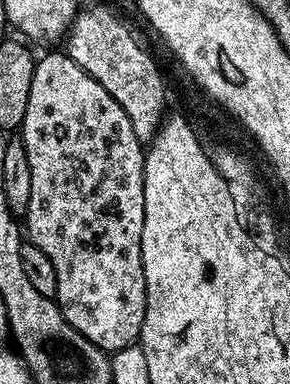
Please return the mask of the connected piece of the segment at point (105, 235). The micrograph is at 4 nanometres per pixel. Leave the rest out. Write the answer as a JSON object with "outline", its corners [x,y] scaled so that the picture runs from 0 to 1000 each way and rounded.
{"outline":[[[183,133],[124,156],[114,167],[107,201],[107,253],[93,253],[93,294],[79,294],[79,315],[66,333],[66,359],[86,380],[93,422],[107,445],[103,531],[79,563],[83,589],[93,594],[97,630],[117,633],[162,669],[176,669],[176,690],[190,690],[190,721],[203,721],[193,792],[207,799],[217,826],[300,888],[314,888],[338,909],[386,919],[455,904],[483,885],[486,849],[500,833],[500,797],[507,794],[507,753],[500,750],[500,714],[493,711],[493,576],[500,573],[500,526],[493,523],[493,461],[500,458],[500,393],[493,375],[466,357],[466,336],[452,336],[452,315],[438,315],[438,294],[424,294],[424,273],[328,211],[234,143]]]}

